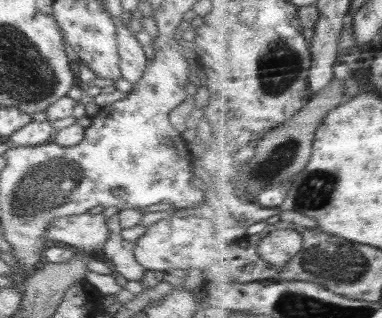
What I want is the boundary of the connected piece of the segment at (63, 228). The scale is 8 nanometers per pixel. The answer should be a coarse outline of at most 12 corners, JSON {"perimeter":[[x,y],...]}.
{"perimeter":[[98,211],[56,218],[48,240],[94,254],[110,235]]}

